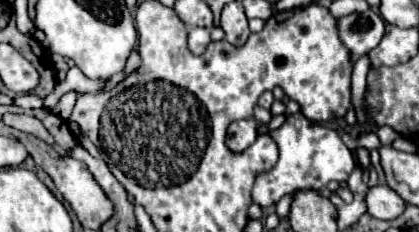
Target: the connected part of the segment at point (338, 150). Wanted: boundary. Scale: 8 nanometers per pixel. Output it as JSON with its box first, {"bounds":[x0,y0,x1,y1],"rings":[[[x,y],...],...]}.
{"bounds":[252,112,356,208],"rings":[[[300,112],[286,116],[286,122],[278,130],[272,130],[270,136],[278,144],[280,158],[272,170],[256,176],[256,184],[252,188],[252,198],[262,208],[276,204],[284,194],[294,194],[298,188],[320,190],[330,180],[336,180],[336,182],[348,180],[348,176],[352,174],[352,170],[356,166],[352,152],[340,140],[336,130],[310,122]]]}

